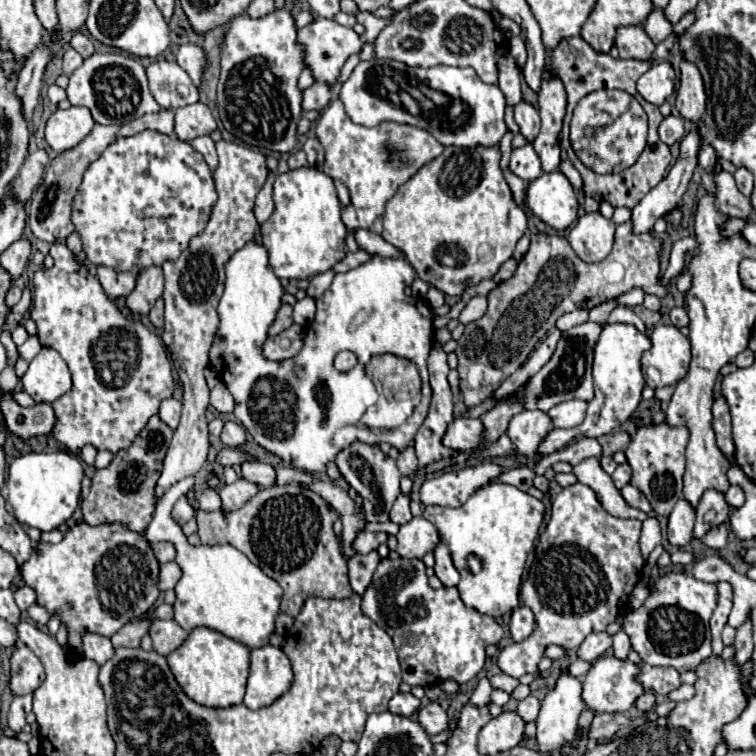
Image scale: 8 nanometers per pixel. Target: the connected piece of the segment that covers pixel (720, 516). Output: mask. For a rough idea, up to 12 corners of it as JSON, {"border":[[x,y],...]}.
{"border":[[704,492],[696,508],[694,538],[712,528],[704,522],[710,508],[716,510],[714,526],[728,520],[730,506],[722,492]]}

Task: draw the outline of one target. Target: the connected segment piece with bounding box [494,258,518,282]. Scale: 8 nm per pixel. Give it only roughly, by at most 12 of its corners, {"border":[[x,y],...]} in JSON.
{"border":[[510,258],[498,274],[494,282],[508,280],[516,270],[516,260]]}

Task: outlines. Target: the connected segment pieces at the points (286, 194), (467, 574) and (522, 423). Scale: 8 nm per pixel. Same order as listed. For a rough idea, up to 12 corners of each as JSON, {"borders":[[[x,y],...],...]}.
{"borders":[[[278,174],[260,226],[278,278],[330,270],[346,254],[332,178]],[[502,482],[426,506],[468,608],[518,608],[546,508]],[[524,410],[512,418],[508,436],[532,458],[548,436],[546,412]]]}

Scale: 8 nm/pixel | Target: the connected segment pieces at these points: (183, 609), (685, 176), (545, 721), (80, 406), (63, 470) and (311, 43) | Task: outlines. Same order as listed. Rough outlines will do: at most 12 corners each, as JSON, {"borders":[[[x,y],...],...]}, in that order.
{"borders":[[[194,476],[158,500],[144,540],[182,570],[174,620],[268,644],[282,588],[230,544],[192,546],[170,518]],[[688,132],[666,176],[632,208],[636,234],[680,202],[698,166],[700,132]],[[562,670],[542,700],[536,742],[570,742],[586,704],[582,682]],[[64,242],[30,316],[72,390],[70,452],[128,448],[172,398],[164,342]],[[30,452],[8,468],[18,522],[42,532],[80,502],[82,464]],[[320,18],[300,28],[314,80],[336,82],[360,52],[352,28]]]}

